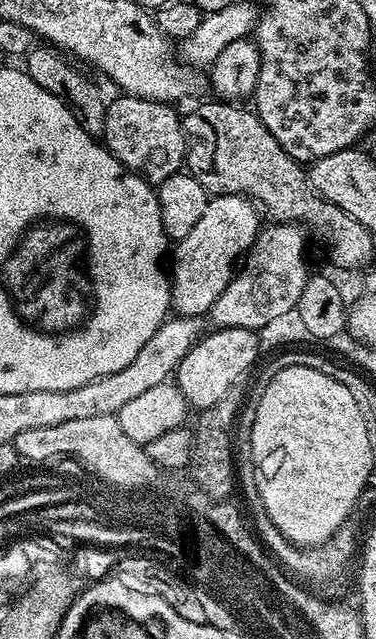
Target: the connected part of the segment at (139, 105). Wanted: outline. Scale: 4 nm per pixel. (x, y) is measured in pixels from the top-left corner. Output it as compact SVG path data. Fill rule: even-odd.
M124 94L118 97L106 108L105 128L101 135L104 145L122 166L157 186L168 176L178 173L186 161L182 119L170 103L146 101Z

